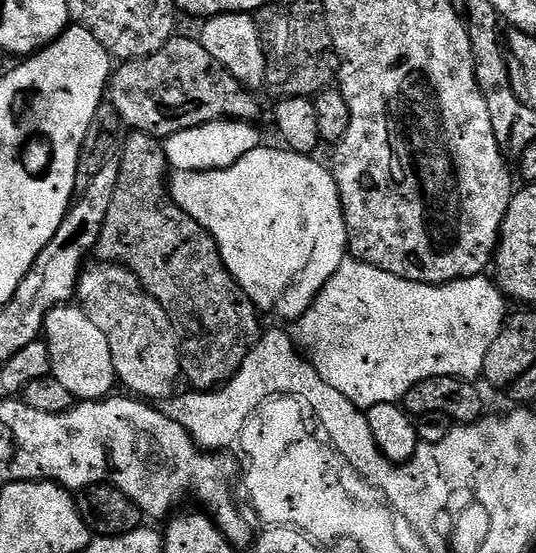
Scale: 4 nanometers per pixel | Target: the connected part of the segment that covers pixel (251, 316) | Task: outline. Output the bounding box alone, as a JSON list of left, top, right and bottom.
[95,131,261,391]

